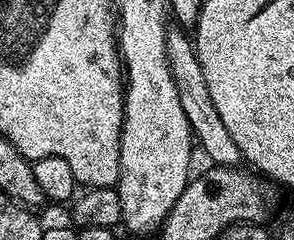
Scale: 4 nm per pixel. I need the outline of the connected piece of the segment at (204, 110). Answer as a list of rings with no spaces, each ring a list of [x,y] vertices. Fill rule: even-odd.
[[[171,26],[166,29],[167,61],[173,74],[173,86],[177,86],[177,98],[181,102],[181,110],[185,110],[185,118],[189,118],[191,135],[203,147],[210,163],[215,166],[235,166],[240,163],[241,153],[237,142],[233,142],[233,134],[225,130],[225,122],[221,122],[221,114],[217,114],[217,106],[213,106],[213,98],[209,94],[209,86],[205,86],[205,74],[201,70],[201,62],[195,53],[192,37],[182,27]]]

